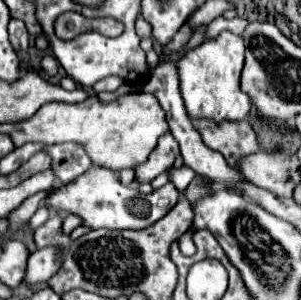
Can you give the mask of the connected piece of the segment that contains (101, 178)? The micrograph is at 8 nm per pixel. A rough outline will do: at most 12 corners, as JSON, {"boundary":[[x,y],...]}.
{"boundary":[[92,166],[46,204],[90,228],[142,230],[166,216],[180,192],[122,186]]}

